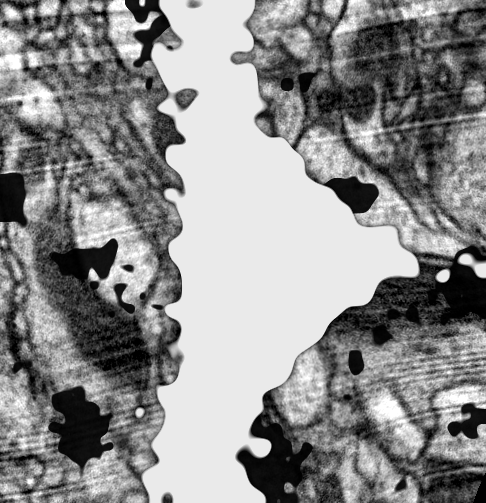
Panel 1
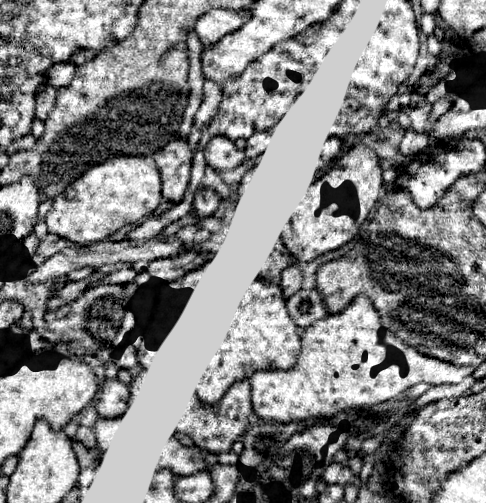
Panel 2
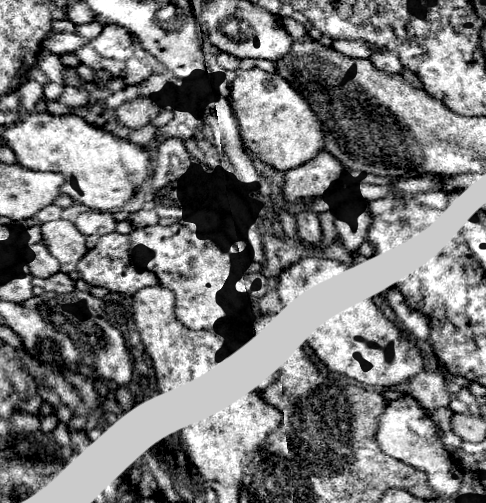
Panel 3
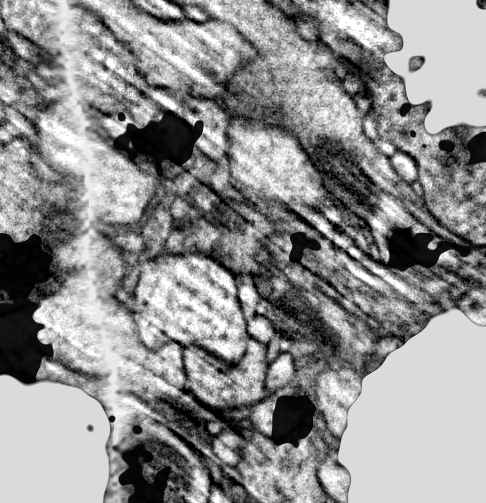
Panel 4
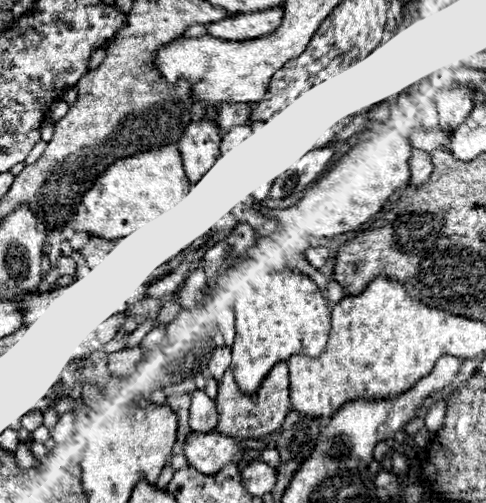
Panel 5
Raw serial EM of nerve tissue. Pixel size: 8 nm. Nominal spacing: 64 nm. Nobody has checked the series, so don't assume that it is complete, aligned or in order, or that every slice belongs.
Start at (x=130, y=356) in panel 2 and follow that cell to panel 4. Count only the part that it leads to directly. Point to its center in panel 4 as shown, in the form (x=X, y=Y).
(x=260, y=329)

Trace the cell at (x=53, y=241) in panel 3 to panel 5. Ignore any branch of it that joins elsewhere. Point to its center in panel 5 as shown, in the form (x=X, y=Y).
(x=210, y=453)

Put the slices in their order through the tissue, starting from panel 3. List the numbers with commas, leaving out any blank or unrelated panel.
3, 2, 1, 5, 4

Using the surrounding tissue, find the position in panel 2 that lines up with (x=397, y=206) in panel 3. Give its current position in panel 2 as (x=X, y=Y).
(x=212, y=116)

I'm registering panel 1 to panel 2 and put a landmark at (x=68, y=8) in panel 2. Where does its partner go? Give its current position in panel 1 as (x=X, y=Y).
(x=12, y=423)

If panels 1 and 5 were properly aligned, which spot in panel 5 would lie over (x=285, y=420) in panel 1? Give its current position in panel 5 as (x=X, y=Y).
(x=361, y=145)

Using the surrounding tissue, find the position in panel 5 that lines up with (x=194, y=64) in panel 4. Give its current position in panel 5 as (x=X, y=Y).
(x=208, y=79)

